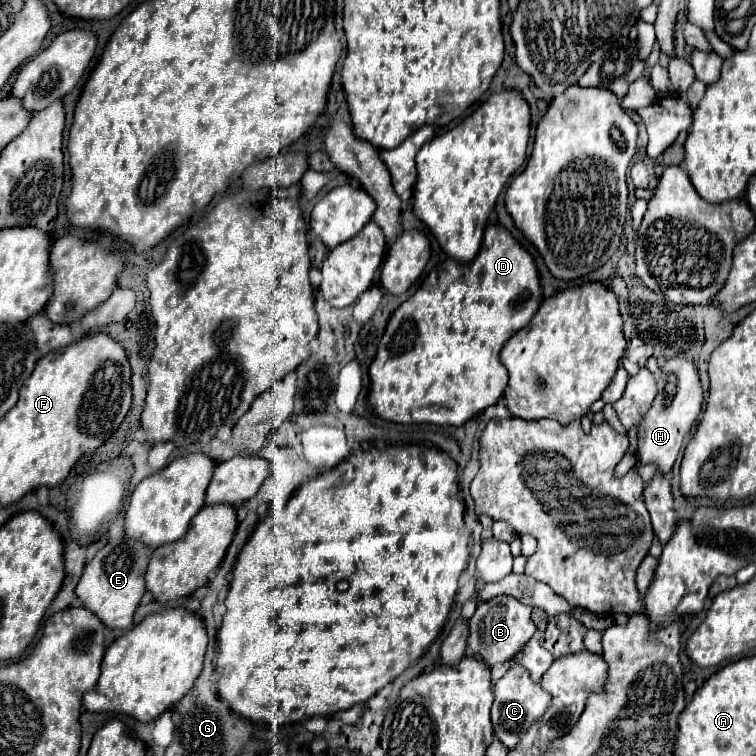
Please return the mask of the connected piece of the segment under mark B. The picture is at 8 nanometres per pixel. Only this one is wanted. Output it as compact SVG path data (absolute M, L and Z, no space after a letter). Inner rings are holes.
M491 599L477 607L475 615L469 619L469 639L467 647L475 657L481 657L489 667L495 663L505 663L515 657L523 645L533 637L537 627L531 621L531 607L519 603L517 599ZM525 607L525 615L521 615ZM529 611L529 615L527 615Z

